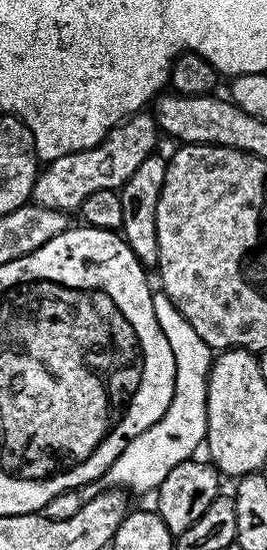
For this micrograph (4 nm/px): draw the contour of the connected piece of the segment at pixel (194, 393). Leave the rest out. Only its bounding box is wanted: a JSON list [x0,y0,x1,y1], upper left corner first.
[103,289,213,493]

